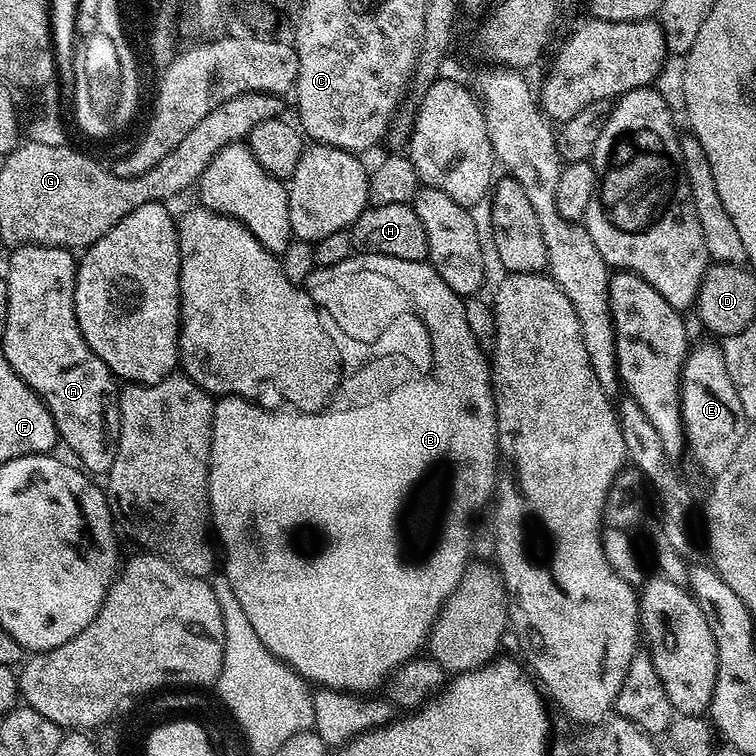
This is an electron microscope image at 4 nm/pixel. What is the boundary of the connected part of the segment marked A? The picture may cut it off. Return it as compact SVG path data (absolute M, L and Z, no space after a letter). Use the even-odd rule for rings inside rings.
M21 244L13 247L11 252L6 273L10 290L10 318L6 318L6 334L2 337L6 362L14 366L26 386L33 388L50 410L57 437L77 456L75 459L89 473L106 474L116 460L116 443L120 437L120 411L116 405L118 380L106 362L102 362L102 358L90 350L86 338L82 338L74 310L77 257L69 249L48 248L45 244Z

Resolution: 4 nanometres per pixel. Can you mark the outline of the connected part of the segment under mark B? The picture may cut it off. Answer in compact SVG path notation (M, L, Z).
M369 252L351 254L329 268L317 267L308 275L306 291L320 315L333 317L332 328L346 330L342 336L366 340L380 334L384 340L384 356L410 358L412 378L421 381L403 385L369 407L361 406L359 410L351 408L348 412L332 416L299 410L269 410L240 396L219 397L214 403L212 449L208 459L208 505L212 508L210 524L219 547L220 544L224 547L222 575L230 582L230 590L234 590L250 626L254 626L254 634L262 638L262 646L290 665L309 685L332 688L338 692L372 694L396 669L413 659L419 648L421 651L425 647L441 606L450 598L470 563L468 551L472 548L472 519L487 500L489 503L493 499L497 490L498 453L490 360L478 346L474 334L470 334L464 300L454 294L454 290L438 278L432 265L424 260L403 260Z

